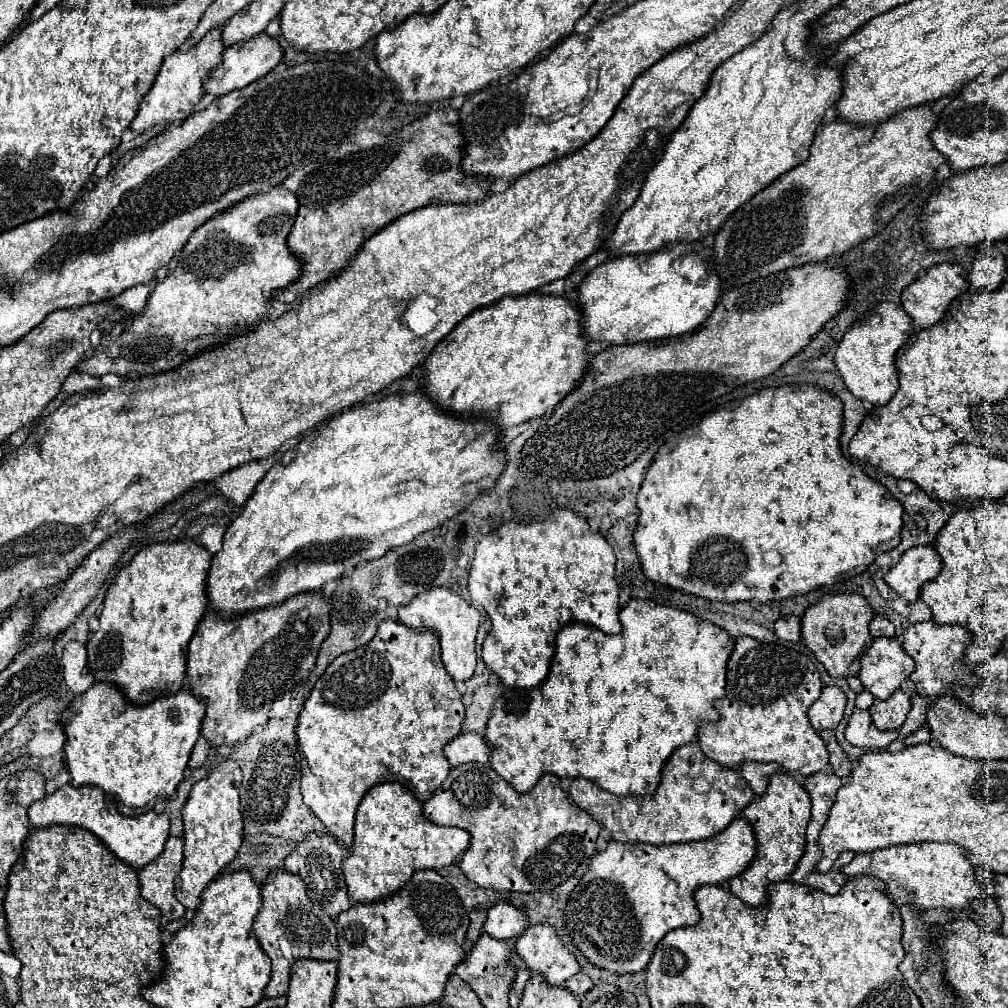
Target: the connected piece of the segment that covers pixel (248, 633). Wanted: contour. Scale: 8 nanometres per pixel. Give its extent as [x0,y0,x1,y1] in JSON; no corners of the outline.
[187,592,331,746]

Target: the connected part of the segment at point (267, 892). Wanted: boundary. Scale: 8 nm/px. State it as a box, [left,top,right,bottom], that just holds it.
[253,870,337,998]

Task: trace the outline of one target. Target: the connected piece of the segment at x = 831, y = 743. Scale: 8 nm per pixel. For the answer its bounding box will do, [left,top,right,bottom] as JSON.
[821,730,851,778]

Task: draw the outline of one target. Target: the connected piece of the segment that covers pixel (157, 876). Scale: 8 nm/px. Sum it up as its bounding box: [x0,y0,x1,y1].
[137,836,185,920]

